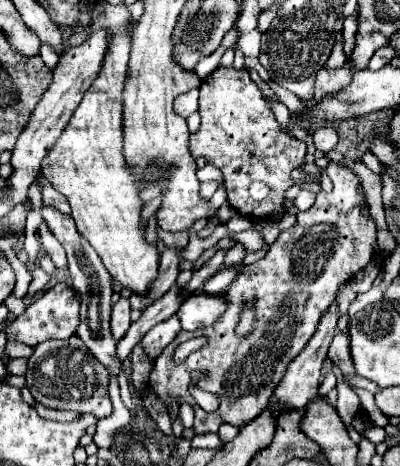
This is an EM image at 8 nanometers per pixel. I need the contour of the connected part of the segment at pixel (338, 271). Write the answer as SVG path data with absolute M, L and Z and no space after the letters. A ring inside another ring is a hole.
M336 162L328 164L326 174L332 180L332 190L320 190L312 208L298 212L296 224L270 244L264 258L250 266L242 266L240 274L226 292L228 312L224 312L212 328L200 328L192 334L180 332L174 342L164 348L162 356L156 358L148 382L150 390L154 390L164 402L178 398L180 402L192 404L196 410L196 434L218 432L218 426L224 422L244 426L248 420L254 420L268 406L268 400L282 380L288 364L316 332L318 320L332 304L340 284L346 284L372 260L376 226L372 218L366 220L362 216L362 186L358 176ZM246 306L254 310L254 328L248 336L234 338L234 330ZM196 336L206 336L208 346L192 352L182 364L176 364L174 348ZM198 368L206 370L208 378L196 382L196 388L218 392L222 402L218 412L204 412L190 394L190 372Z

